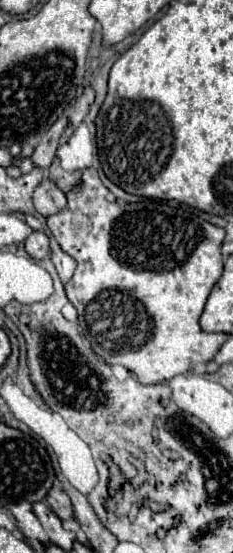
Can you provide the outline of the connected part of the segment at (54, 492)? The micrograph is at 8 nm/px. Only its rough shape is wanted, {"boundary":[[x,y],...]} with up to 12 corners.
{"boundary":[[53,485],[45,497],[59,519],[73,517],[69,495]]}

